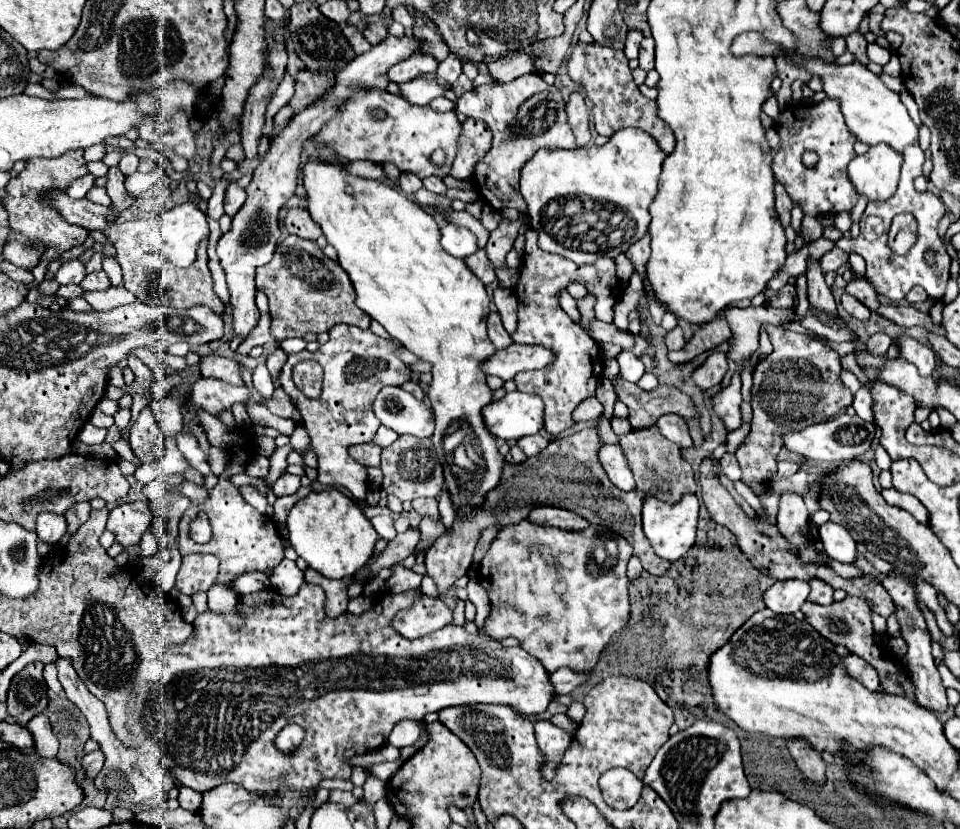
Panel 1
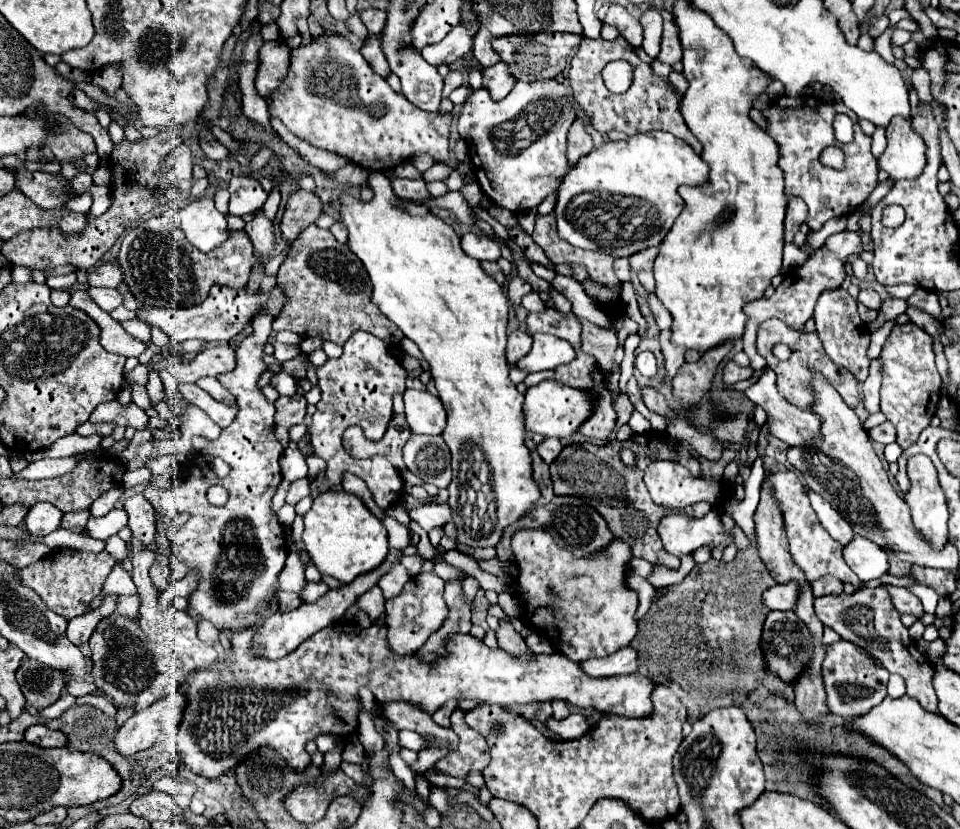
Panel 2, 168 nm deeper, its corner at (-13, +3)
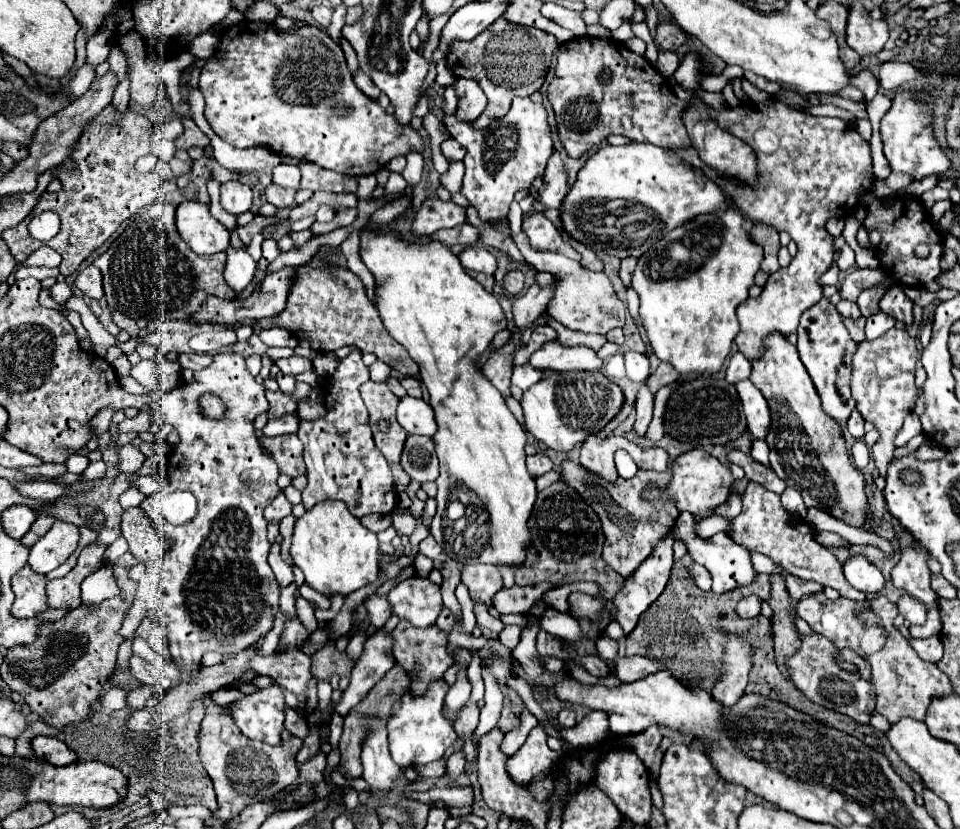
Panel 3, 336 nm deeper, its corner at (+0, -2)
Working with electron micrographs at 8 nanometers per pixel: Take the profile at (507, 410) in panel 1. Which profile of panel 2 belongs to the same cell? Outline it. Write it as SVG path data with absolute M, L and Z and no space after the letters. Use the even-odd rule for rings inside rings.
M543 380L537 386L527 390L523 410L525 410L525 424L529 432L555 436L555 438L569 438L591 416L593 400L591 400L591 394L587 394L587 390L575 390L573 386L567 386L563 382Z

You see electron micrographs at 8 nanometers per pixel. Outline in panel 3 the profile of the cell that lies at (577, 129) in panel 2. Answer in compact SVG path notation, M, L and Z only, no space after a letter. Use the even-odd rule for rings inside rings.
M554 151L552 157L548 159L548 167L544 173L544 185L538 191L538 201L534 207L538 211L544 211L544 207L558 209L566 191L568 191L568 175L566 175L560 151Z

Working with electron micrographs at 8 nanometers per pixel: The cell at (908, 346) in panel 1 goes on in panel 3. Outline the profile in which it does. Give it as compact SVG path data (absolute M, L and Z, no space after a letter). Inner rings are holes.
M892 327L874 341L862 341L852 359L852 391L856 399L856 409L880 433L880 439L872 447L872 457L882 477L886 477L886 467L894 457L896 449L894 439L916 403L916 383L914 383L916 359L918 359L916 341L908 335L906 329L896 327Z

